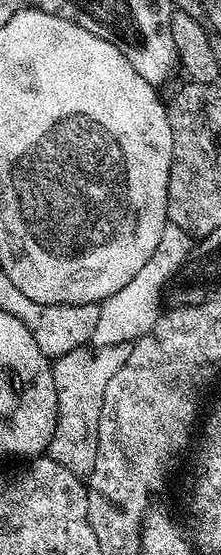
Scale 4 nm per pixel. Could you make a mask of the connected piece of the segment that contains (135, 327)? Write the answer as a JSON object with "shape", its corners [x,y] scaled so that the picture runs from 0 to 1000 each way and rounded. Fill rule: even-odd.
{"shape":[[[756,404],[738,411],[738,425],[719,425],[719,441],[701,445],[683,468],[665,468],[665,476],[647,476],[647,483],[629,483],[629,490],[611,490],[611,499],[557,519],[538,519],[538,526],[484,533],[452,544],[448,584],[430,584],[416,622],[606,618],[665,598],[683,598],[683,591],[701,591],[701,584],[729,575],[738,564],[729,528],[742,526],[747,514],[756,523],[769,510],[814,495],[819,481],[855,467],[860,456],[860,425],[819,411]]]}

